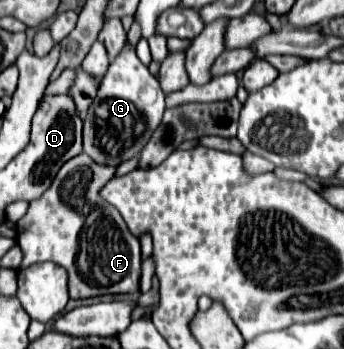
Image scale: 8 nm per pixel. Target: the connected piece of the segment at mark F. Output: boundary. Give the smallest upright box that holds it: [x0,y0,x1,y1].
[16,153,140,299]

